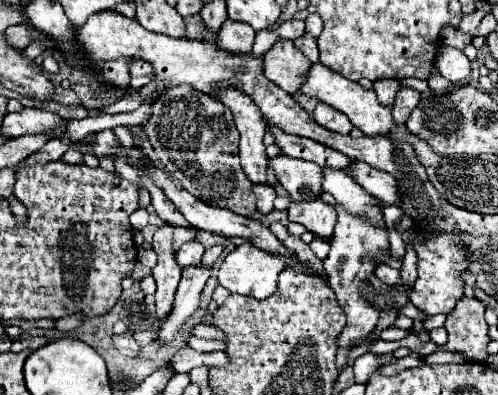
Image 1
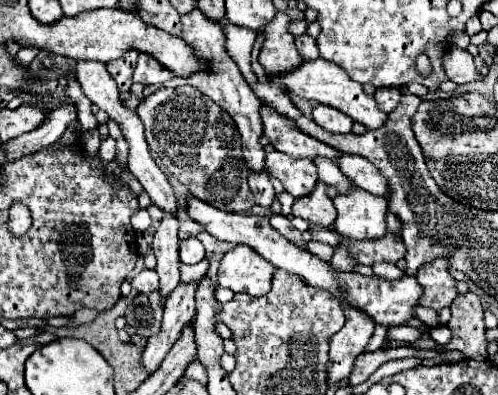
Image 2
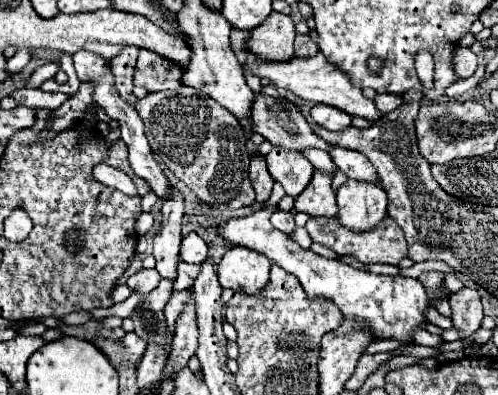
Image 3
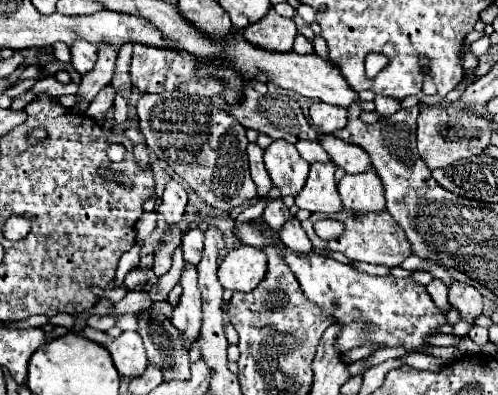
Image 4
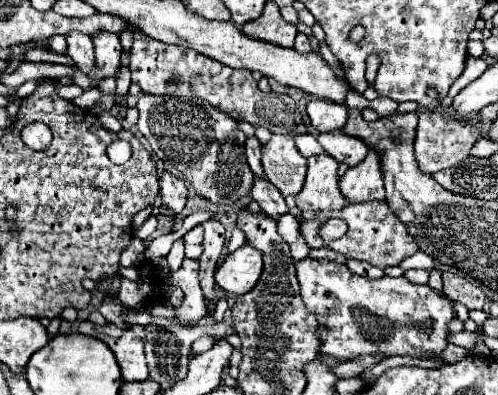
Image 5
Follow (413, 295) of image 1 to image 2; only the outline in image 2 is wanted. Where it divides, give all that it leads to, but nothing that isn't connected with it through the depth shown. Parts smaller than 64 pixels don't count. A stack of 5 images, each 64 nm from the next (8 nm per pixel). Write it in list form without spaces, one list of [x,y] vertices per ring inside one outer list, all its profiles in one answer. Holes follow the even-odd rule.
[[[438,256],[432,262],[426,262],[418,268],[416,280],[422,286],[422,296],[418,304],[432,308],[432,310],[442,310],[452,304],[452,300],[458,296],[456,290],[456,280],[450,276],[450,256]]]

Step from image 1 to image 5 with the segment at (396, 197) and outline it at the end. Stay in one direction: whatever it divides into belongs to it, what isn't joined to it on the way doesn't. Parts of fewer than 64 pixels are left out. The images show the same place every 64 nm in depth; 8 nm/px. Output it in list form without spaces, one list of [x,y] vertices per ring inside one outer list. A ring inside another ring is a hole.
[[[342,130],[324,132],[318,136],[318,142],[334,160],[346,164],[348,168],[358,166],[368,154],[368,146],[362,140],[356,140],[354,136],[344,136]]]

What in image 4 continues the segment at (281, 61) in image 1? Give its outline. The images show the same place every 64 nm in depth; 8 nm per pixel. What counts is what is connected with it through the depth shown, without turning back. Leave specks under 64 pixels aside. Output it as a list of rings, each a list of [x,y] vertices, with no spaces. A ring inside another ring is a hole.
[[[272,8],[268,16],[264,16],[264,20],[244,28],[242,36],[252,46],[258,46],[262,50],[290,52],[296,38],[296,24],[292,22],[292,18],[284,18]]]

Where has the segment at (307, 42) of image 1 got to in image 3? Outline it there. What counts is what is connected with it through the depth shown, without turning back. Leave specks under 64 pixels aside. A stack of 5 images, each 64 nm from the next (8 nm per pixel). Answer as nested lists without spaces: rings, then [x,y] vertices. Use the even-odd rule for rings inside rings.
[[[296,34],[294,49],[296,56],[304,58],[310,58],[310,56],[314,56],[318,52],[318,46],[312,42],[312,38],[308,34]]]

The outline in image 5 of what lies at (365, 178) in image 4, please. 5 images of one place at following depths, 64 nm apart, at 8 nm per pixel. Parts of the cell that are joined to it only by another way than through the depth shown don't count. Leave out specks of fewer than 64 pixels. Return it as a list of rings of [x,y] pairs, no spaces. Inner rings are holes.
[[[370,150],[362,164],[348,168],[340,178],[340,192],[348,202],[372,202],[385,200],[384,182],[380,176],[380,162],[376,150]]]

